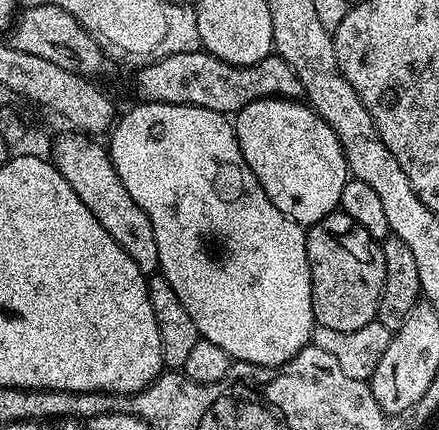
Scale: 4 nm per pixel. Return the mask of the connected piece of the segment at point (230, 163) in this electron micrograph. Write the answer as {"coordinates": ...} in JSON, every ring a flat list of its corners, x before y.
{"coordinates":[[136,103,129,113,121,112,118,120,110,130,106,141,108,157,112,160,114,171,118,171,118,179,122,179,122,187,130,191,130,199,146,211,150,223,154,227,154,239,158,239,159,272,174,287,174,295,182,299,182,307,190,311,190,319,198,327,201,338,210,343,218,343,222,351,226,351,237,362,249,365,270,365,279,367,286,361,291,361,299,349,305,348,311,342,314,322,312,319,312,276,306,243,308,235,305,226,299,225,294,219,282,215,274,203,262,191,262,183,250,171,242,151,238,147,238,139,233,122,223,113,215,113,193,105,157,105,155,103]]}

